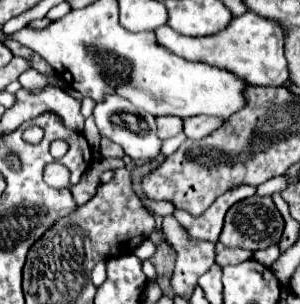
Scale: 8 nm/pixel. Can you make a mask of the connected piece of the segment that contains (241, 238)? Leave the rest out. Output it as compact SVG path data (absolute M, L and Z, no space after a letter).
M255 194L247 200L241 200L239 204L235 204L235 208L231 208L231 212L227 212L227 220L219 236L219 242L223 242L225 246L237 246L237 248L247 248L257 252L279 244L281 236L283 236L283 216L275 208L271 196Z

